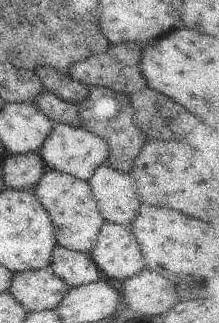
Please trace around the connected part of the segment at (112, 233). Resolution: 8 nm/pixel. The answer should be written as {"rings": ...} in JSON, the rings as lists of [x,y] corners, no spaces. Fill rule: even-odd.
{"rings":[[[108,222],[101,226],[90,256],[103,277],[125,281],[146,267],[146,261],[129,226]]]}

